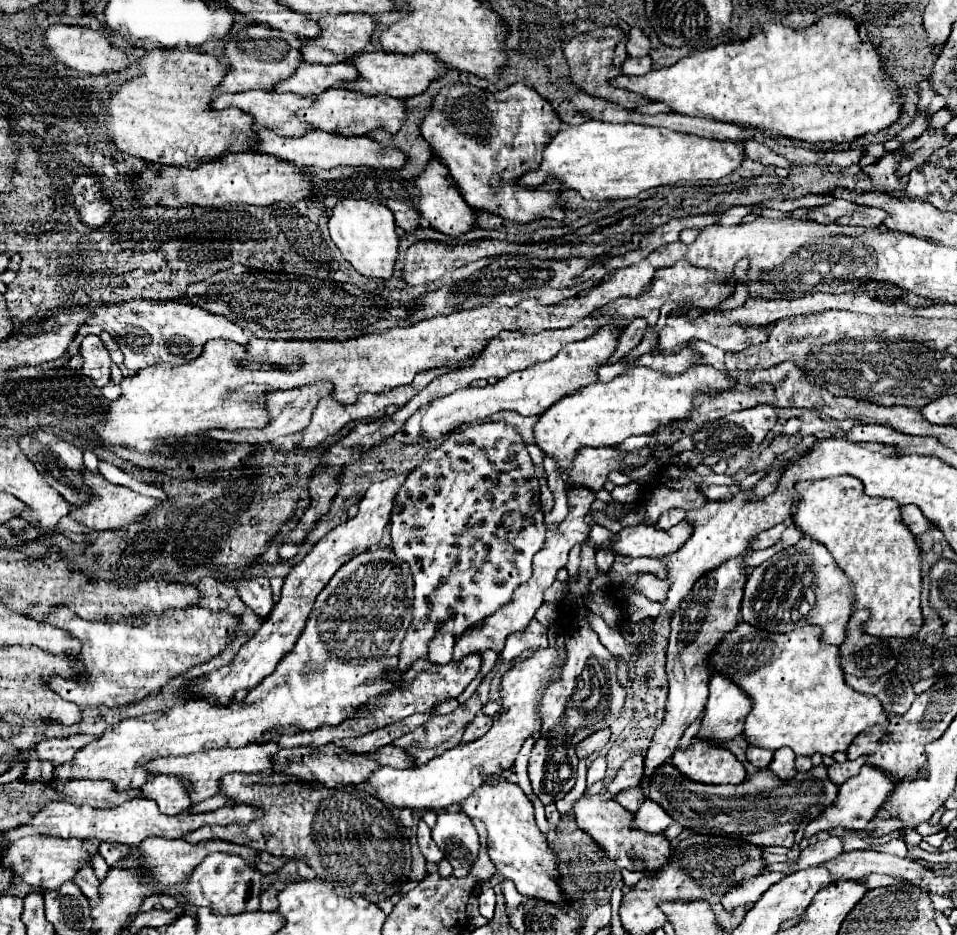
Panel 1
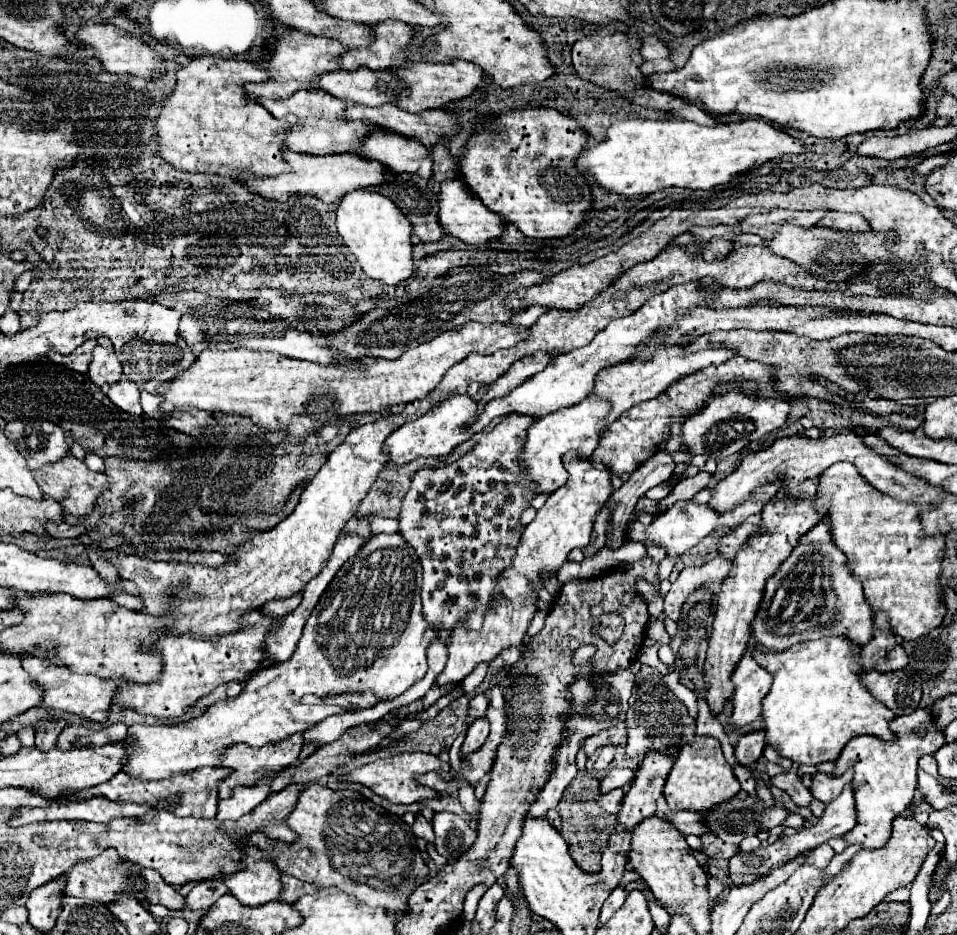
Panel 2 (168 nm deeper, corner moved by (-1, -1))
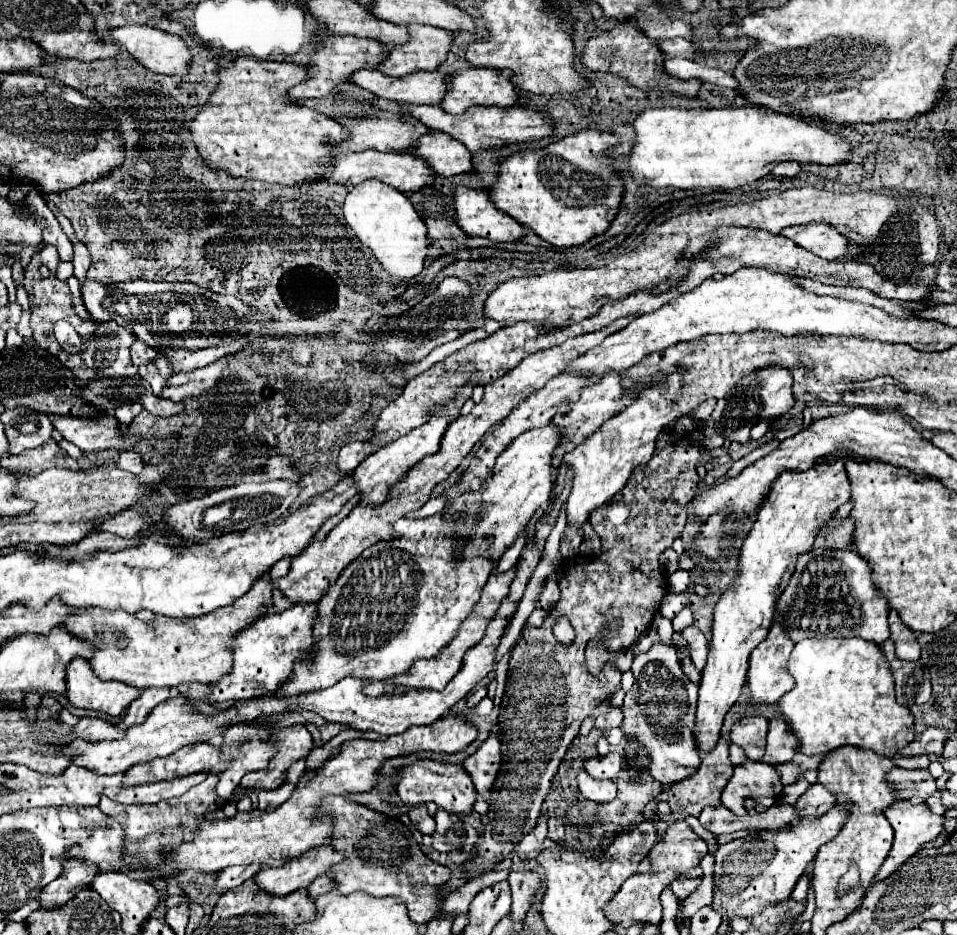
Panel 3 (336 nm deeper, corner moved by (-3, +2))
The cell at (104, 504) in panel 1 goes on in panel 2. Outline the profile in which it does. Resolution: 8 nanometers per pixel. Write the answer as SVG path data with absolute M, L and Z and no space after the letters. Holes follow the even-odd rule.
M69 456L69 458L63 458L61 462L55 462L53 466L45 466L45 470L37 470L35 472L35 480L37 484L43 488L43 492L51 498L55 498L63 512L69 514L69 516L79 516L79 518L85 518L93 512L97 500L111 488L109 484L109 478L107 474L99 474L99 472L93 472L85 466L85 462Z

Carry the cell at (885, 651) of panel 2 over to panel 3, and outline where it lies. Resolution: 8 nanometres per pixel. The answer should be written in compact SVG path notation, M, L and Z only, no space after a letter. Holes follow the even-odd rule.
M891 609L889 613L889 625L891 625L891 639L895 643L895 651L899 655L899 659L905 661L915 661L921 655L921 647L917 643L915 633L911 633L911 629L901 623L901 617L895 609Z

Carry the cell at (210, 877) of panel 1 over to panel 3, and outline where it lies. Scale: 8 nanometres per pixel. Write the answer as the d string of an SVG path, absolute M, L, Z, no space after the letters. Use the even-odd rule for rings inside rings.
M331 845L317 847L317 851L307 851L297 859L287 861L281 867L265 867L257 873L255 883L275 895L289 895L301 887L309 887L319 875L331 871L339 865L345 855L337 853Z

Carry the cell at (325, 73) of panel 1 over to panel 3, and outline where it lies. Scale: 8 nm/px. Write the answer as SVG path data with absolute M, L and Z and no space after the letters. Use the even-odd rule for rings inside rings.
M361 69L349 81L397 103L439 105L447 93L445 79L447 73L443 71L417 71L405 77L387 77L379 69Z

